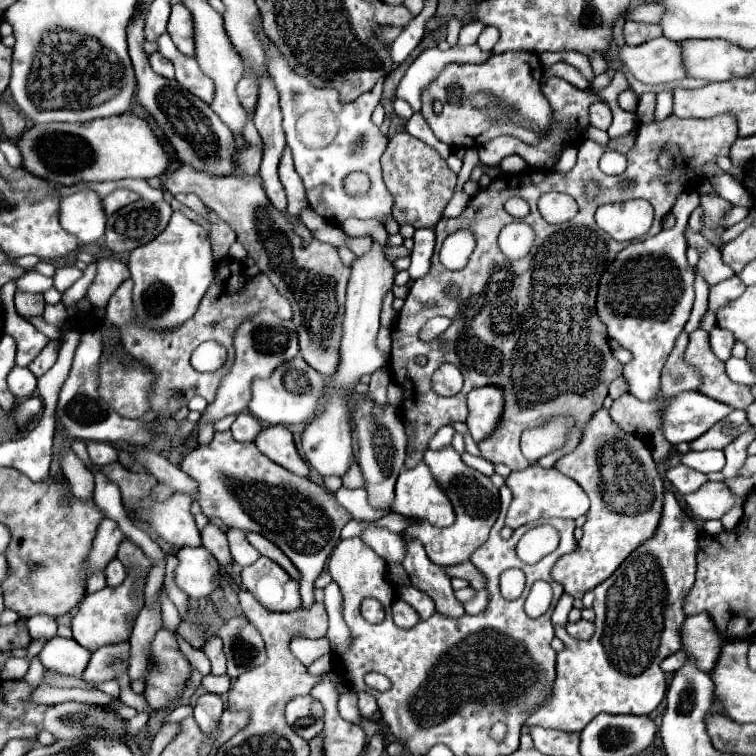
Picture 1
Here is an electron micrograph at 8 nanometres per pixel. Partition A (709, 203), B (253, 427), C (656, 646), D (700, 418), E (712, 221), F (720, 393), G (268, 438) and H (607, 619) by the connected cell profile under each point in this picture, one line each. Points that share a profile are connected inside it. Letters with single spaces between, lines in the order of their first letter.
A E
B
C H
D
F
G

